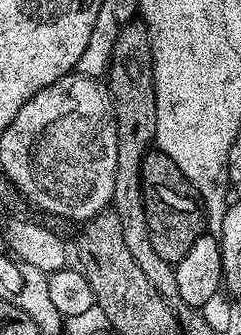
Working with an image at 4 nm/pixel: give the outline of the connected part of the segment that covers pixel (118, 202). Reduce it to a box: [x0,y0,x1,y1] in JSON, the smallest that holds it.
[108,19,177,298]

